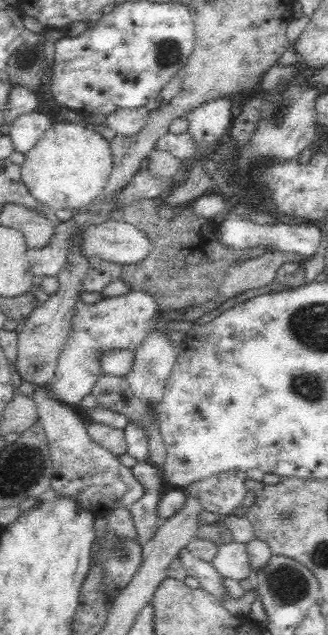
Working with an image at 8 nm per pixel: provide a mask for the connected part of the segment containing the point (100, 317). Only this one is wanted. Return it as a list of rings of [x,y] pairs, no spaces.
[[[135,290],[124,295],[103,297],[101,301],[93,304],[85,304],[81,298],[76,301],[72,317],[72,332],[68,335],[66,344],[58,357],[53,381],[48,387],[51,395],[65,405],[81,403],[86,395],[92,393],[93,386],[102,373],[99,357],[103,351],[130,349],[133,352],[148,336],[149,331],[169,327],[165,322],[157,324],[151,320],[158,310],[157,301],[151,294]]]

